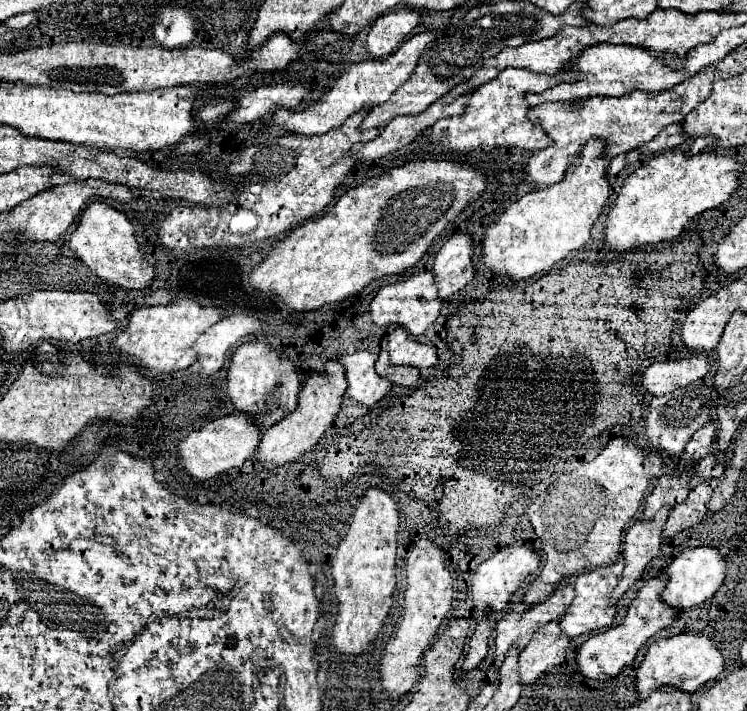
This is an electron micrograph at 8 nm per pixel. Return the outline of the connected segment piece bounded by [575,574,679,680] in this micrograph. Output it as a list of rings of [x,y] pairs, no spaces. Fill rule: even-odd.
[[[657,576],[657,578],[651,578],[643,584],[643,588],[639,590],[637,598],[631,602],[629,610],[627,610],[627,616],[625,620],[615,626],[615,628],[609,628],[607,632],[601,632],[601,634],[595,634],[591,636],[577,652],[575,656],[575,662],[577,662],[577,670],[579,674],[583,674],[585,678],[593,678],[593,680],[605,680],[605,678],[613,678],[617,676],[625,666],[631,666],[639,648],[661,628],[667,628],[673,624],[673,620],[679,616],[677,610],[669,608],[665,602],[659,600],[659,594],[661,590],[665,588],[665,576]]]

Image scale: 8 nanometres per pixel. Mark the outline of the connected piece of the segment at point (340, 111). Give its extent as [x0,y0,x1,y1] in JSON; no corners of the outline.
[269,32,437,134]

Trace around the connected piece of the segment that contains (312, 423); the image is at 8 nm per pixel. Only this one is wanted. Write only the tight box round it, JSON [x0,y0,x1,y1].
[257,358,347,464]

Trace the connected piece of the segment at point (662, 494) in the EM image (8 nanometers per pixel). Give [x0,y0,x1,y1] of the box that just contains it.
[643,468,692,518]

